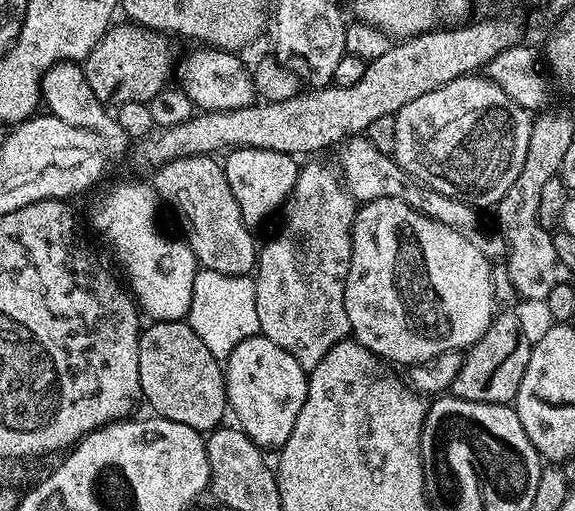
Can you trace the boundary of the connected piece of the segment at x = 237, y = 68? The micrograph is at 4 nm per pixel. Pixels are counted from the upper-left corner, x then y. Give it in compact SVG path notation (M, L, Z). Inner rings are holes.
M197 46L194 52L180 57L175 68L176 83L191 98L194 109L201 112L230 112L243 110L258 99L253 85L253 73L236 52L225 52L222 48Z

